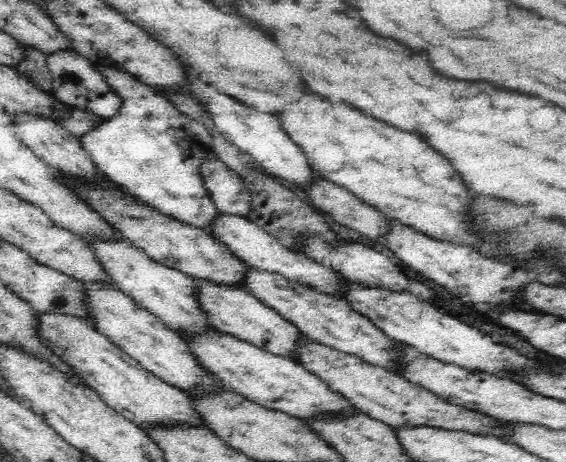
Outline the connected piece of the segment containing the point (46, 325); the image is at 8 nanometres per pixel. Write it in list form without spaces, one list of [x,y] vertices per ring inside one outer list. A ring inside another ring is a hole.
[[[48,313],[38,317],[37,329],[47,348],[69,364],[109,408],[118,411],[123,418],[147,435],[148,430],[156,428],[205,426],[210,430],[188,394],[146,371],[140,363],[130,358],[120,347],[110,342],[106,335],[100,334],[88,323],[64,314]]]

